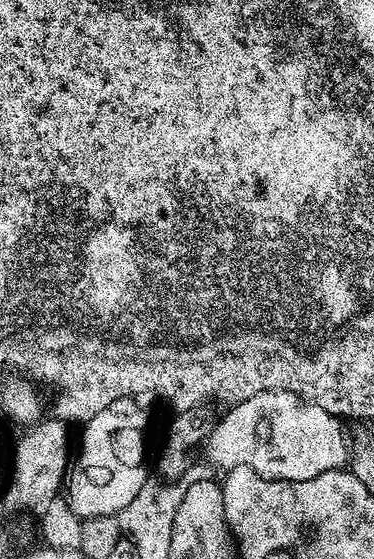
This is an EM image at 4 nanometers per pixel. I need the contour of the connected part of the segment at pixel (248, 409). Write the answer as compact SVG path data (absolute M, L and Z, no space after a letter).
M289 390L262 391L224 411L227 412L220 417L219 424L210 428L201 447L215 467L259 468L292 483L348 466L349 435L343 432L340 417Z

